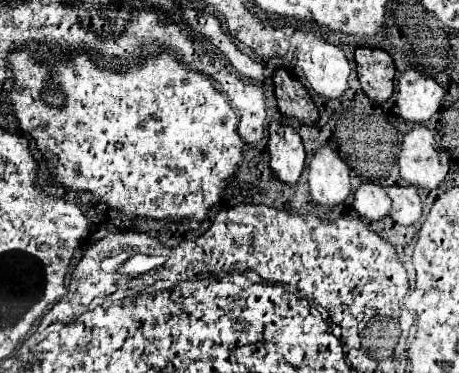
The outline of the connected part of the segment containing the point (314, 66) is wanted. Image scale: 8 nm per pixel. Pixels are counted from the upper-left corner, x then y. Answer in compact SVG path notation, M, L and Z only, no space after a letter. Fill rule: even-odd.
M311 38L303 42L303 52L299 52L299 68L323 98L339 98L347 90L347 80L351 66L345 54L323 40L315 40L315 50L311 50Z

